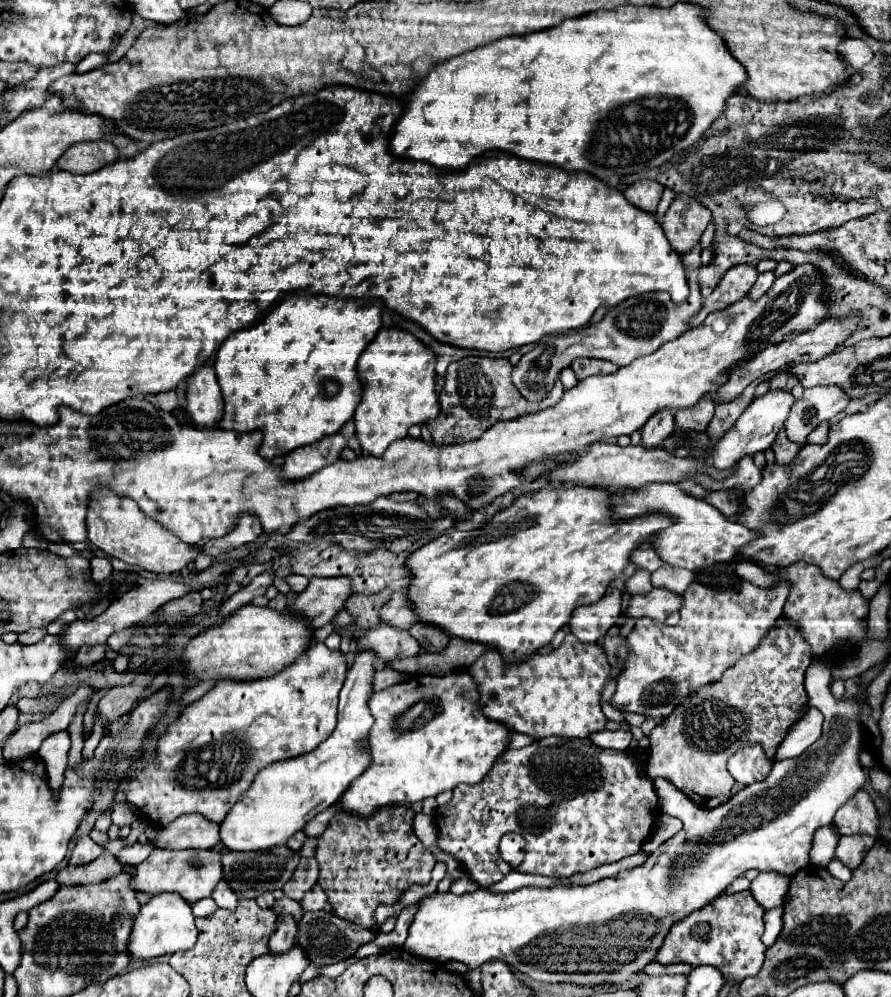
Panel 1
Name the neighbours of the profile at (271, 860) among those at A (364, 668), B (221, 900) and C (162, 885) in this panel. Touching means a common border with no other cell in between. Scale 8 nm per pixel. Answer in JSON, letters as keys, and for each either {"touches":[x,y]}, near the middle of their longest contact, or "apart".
{"A":{"touches":[254,850]},"B":{"touches":[230,888]},"C":{"touches":[220,865]}}

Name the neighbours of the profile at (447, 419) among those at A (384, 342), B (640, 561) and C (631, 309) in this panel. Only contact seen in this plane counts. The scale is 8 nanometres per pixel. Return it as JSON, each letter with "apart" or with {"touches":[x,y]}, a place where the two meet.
{"A":{"touches":[438,412]},"B":"apart","C":{"touches":[516,388]}}

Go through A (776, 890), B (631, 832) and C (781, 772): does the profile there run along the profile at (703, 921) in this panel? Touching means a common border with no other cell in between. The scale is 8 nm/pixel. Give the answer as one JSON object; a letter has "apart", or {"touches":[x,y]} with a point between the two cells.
{"A":{"touches":[756,900]},"B":"apart","C":{"touches":[680,920]}}

